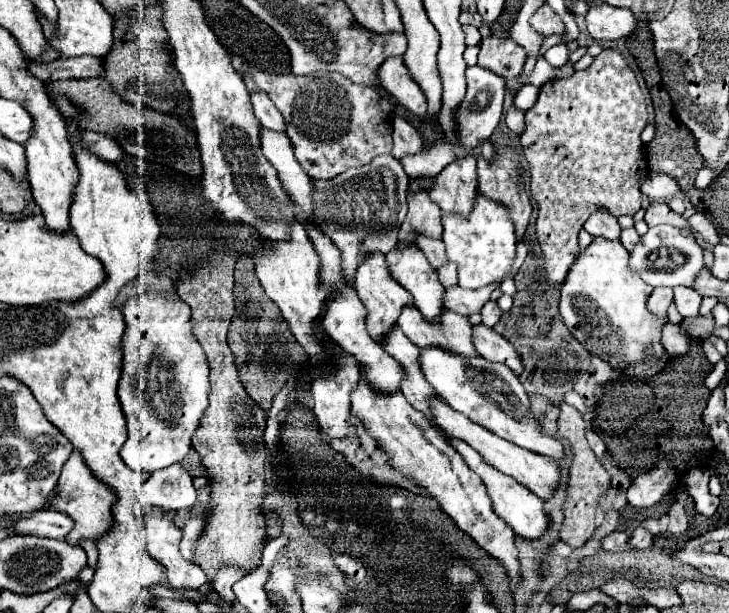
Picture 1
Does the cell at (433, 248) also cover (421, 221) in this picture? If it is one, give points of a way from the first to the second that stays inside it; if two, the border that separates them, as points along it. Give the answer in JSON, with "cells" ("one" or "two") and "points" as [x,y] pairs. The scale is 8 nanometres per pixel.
{"cells":"two","points":[[418,248],[418,245],[414,242],[414,236],[416,234],[421,234],[433,239],[442,239]]}

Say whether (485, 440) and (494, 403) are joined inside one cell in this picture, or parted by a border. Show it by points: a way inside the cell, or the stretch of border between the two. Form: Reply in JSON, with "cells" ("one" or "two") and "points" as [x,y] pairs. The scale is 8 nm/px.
{"cells":"two","points":[[439,399],[448,403],[455,411],[466,415],[473,423],[477,423],[477,425],[492,431],[501,439],[506,439],[523,449],[538,454]]}

